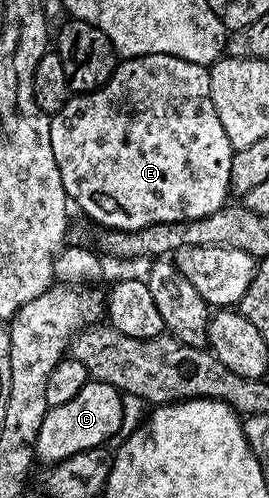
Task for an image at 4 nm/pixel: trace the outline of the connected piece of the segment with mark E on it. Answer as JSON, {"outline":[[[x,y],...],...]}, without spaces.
{"outline":[[[149,53],[143,57],[123,60],[108,79],[108,83],[104,83],[104,87],[91,93],[71,96],[70,101],[64,103],[61,111],[51,116],[50,134],[52,135],[52,155],[56,155],[56,167],[60,167],[60,179],[64,183],[67,198],[73,204],[75,201],[92,220],[102,225],[100,227],[105,230],[136,231],[144,227],[152,227],[156,223],[191,221],[200,219],[204,215],[212,215],[212,211],[221,209],[227,204],[234,150],[230,148],[228,135],[224,135],[224,127],[220,124],[220,118],[216,116],[216,107],[212,107],[210,70],[205,65],[197,65],[163,53]]]}

